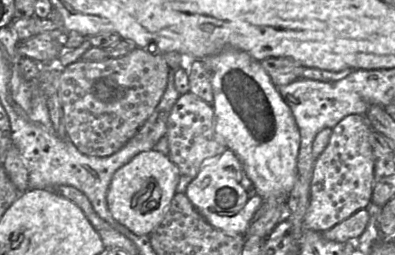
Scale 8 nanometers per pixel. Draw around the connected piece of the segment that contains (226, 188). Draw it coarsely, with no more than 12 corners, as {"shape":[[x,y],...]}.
{"shape":[[230,149],[185,194],[211,226],[244,235],[264,202]]}

